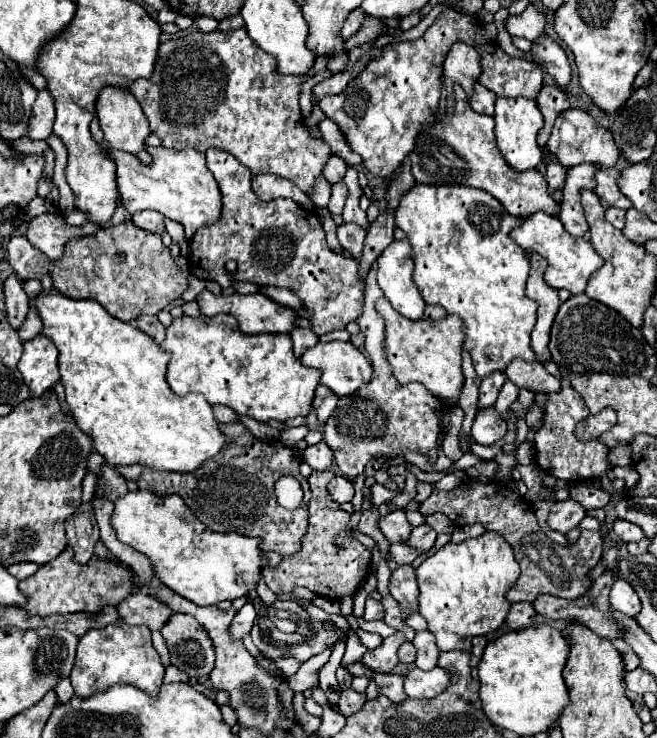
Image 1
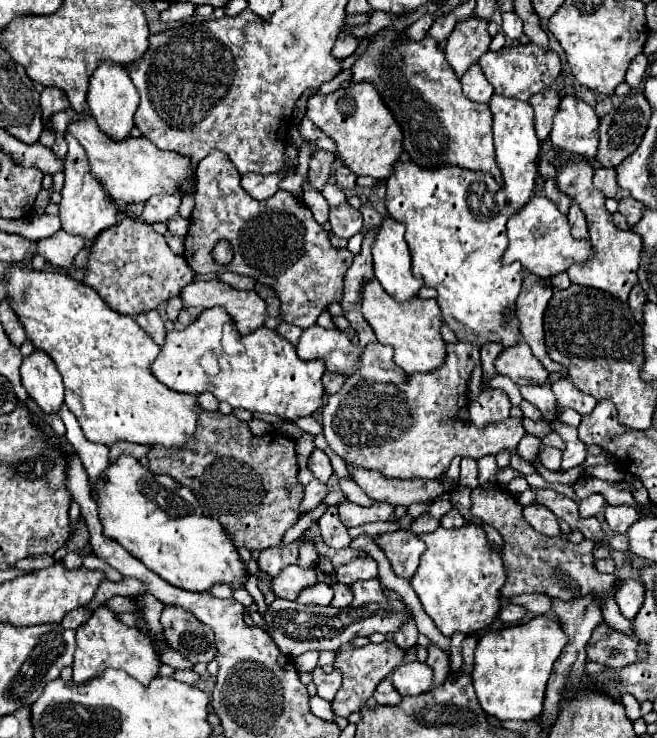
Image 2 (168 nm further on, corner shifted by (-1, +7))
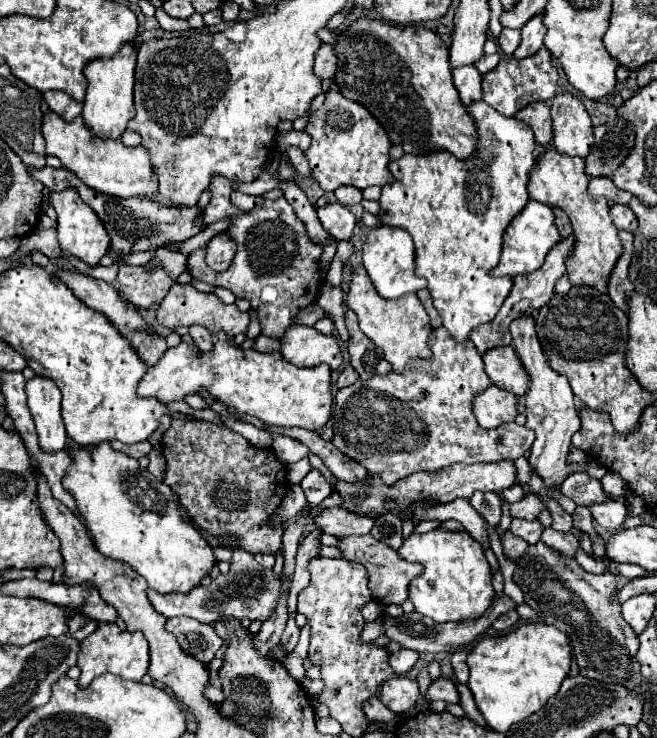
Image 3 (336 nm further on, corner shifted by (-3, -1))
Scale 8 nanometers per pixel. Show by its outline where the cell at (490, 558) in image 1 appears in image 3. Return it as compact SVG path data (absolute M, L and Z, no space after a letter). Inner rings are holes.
M436 528L426 534L412 534L400 546L398 554L406 562L422 564L422 574L410 582L410 602L416 612L432 618L434 622L460 622L478 618L492 604L494 588L488 560L482 546L466 534L466 530L442 530Z

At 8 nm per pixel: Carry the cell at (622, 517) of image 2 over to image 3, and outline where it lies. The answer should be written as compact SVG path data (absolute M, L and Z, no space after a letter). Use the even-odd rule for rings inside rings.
M606 500L602 504L592 504L592 506L588 506L588 510L600 526L610 528L610 530L620 530L622 522L628 514L626 506L620 500Z

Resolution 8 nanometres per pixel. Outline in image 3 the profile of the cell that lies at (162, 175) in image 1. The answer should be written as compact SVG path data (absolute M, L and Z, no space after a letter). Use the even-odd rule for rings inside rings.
M46 112L42 118L44 128L44 140L46 140L46 154L56 156L62 162L62 168L74 172L86 186L112 194L112 196L154 196L158 192L158 180L154 176L154 170L150 166L150 156L144 146L128 148L122 144L122 140L102 140L100 136L90 138L90 130L84 126L82 118L78 120L62 120L54 112Z

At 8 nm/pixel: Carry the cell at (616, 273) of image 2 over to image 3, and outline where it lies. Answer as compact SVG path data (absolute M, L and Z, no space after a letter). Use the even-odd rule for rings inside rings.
M548 148L532 166L530 170L530 182L528 182L528 194L532 200L544 202L550 208L560 208L566 212L572 224L572 236L574 236L574 252L570 252L570 258L566 258L566 268L570 282L574 286L592 286L600 292L606 292L608 276L616 264L616 260L622 254L622 244L618 238L618 228L610 220L610 208L606 198L594 198L588 194L588 176L584 174L584 160L582 158L570 158L566 154L560 154L556 148Z

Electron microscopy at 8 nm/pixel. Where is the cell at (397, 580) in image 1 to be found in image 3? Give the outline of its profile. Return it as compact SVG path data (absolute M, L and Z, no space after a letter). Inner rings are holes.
M402 648L396 656L390 656L390 666L392 666L394 674L402 676L402 674L406 674L416 664L416 660L418 660L418 652Z

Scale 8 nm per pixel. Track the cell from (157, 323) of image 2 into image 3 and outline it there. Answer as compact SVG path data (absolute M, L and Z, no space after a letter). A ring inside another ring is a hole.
M136 332L128 340L130 340L132 348L138 352L138 356L142 358L142 362L148 364L148 366L154 366L162 358L162 354L166 352L164 338L154 336L154 334L150 336L150 332L144 332L144 334Z

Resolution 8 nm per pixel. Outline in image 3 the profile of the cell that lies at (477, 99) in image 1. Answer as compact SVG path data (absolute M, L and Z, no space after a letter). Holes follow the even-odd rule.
M462 66L452 70L454 86L460 94L460 102L464 106L470 106L472 102L482 98L482 88L480 88L480 72L474 66Z

